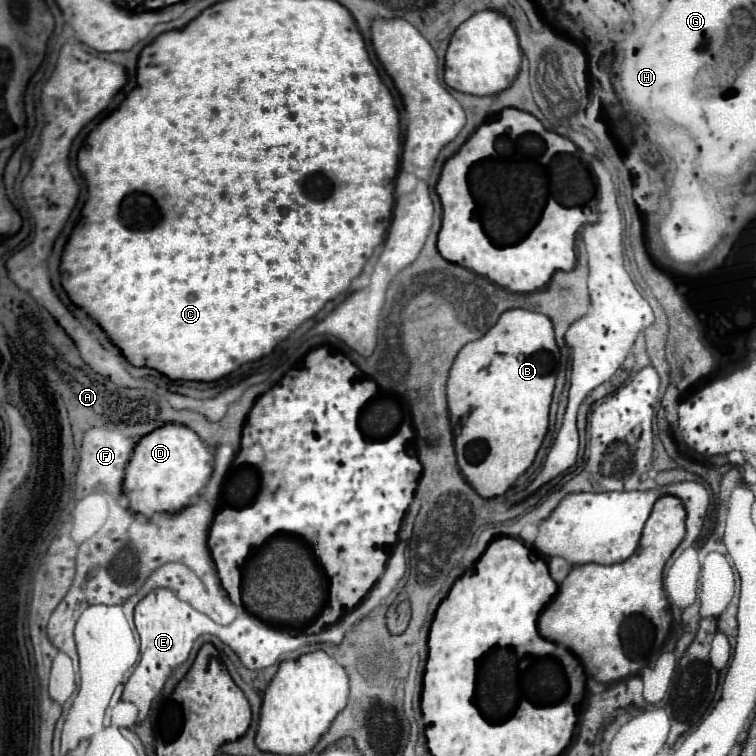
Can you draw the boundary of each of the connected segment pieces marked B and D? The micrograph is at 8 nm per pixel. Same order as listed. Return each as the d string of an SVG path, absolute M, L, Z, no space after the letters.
M526 309L504 311L486 335L458 351L448 377L448 411L458 467L480 497L504 495L532 465L548 431L558 357L552 321Z
M178 423L158 427L136 443L132 459L126 467L122 491L130 501L130 511L152 517L160 511L176 513L184 509L208 483L212 475L212 465L214 455L190 427Z

